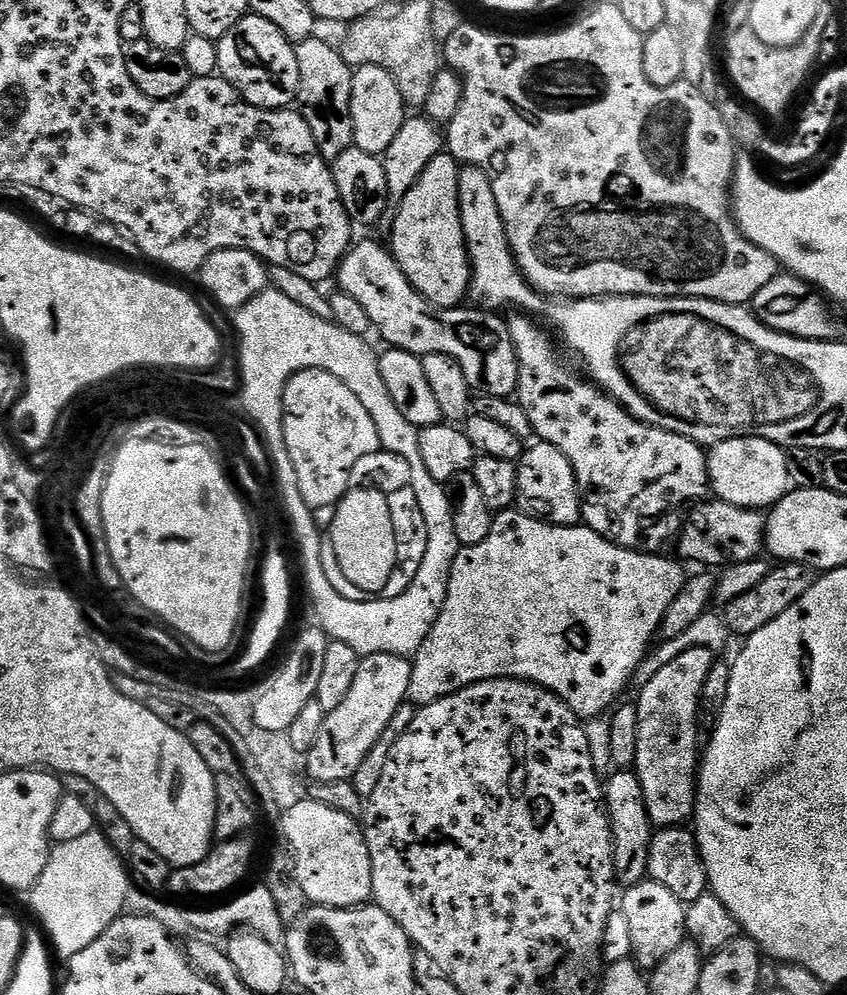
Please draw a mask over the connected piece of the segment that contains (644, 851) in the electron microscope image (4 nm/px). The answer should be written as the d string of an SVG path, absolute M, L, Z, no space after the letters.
M632 770L613 771L607 779L602 784L602 799L608 809L608 821L612 823L612 857L616 863L616 875L624 882L643 880L648 871L648 847L654 825L648 819L642 786Z

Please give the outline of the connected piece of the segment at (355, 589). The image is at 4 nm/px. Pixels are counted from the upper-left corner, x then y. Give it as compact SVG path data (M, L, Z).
M362 484L354 486L344 498L340 498L339 508L333 509L329 528L323 529L327 547L336 551L336 561L332 566L330 564L333 587L352 602L370 602L392 576L396 562L396 527L393 527L390 513L391 497L388 494L364 492Z

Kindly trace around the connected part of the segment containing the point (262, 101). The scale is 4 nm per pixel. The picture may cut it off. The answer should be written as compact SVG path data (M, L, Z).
M249 14L243 20L239 20L231 30L216 44L218 72L227 80L237 92L240 98L247 104L253 104L256 108L292 108L300 91L300 79L298 78L298 58L296 49L274 26L272 22L266 22L264 18L255 14Z

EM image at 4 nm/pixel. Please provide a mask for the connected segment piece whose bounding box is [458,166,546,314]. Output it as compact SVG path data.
M461 167L458 178L458 202L464 231L464 245L468 248L468 262L472 266L471 291L492 310L500 310L503 304L513 304L516 310L528 314L540 312L546 303L545 297L535 291L531 284L520 274L516 258L508 246L508 235L504 233L504 223L494 202L492 178L483 168Z

